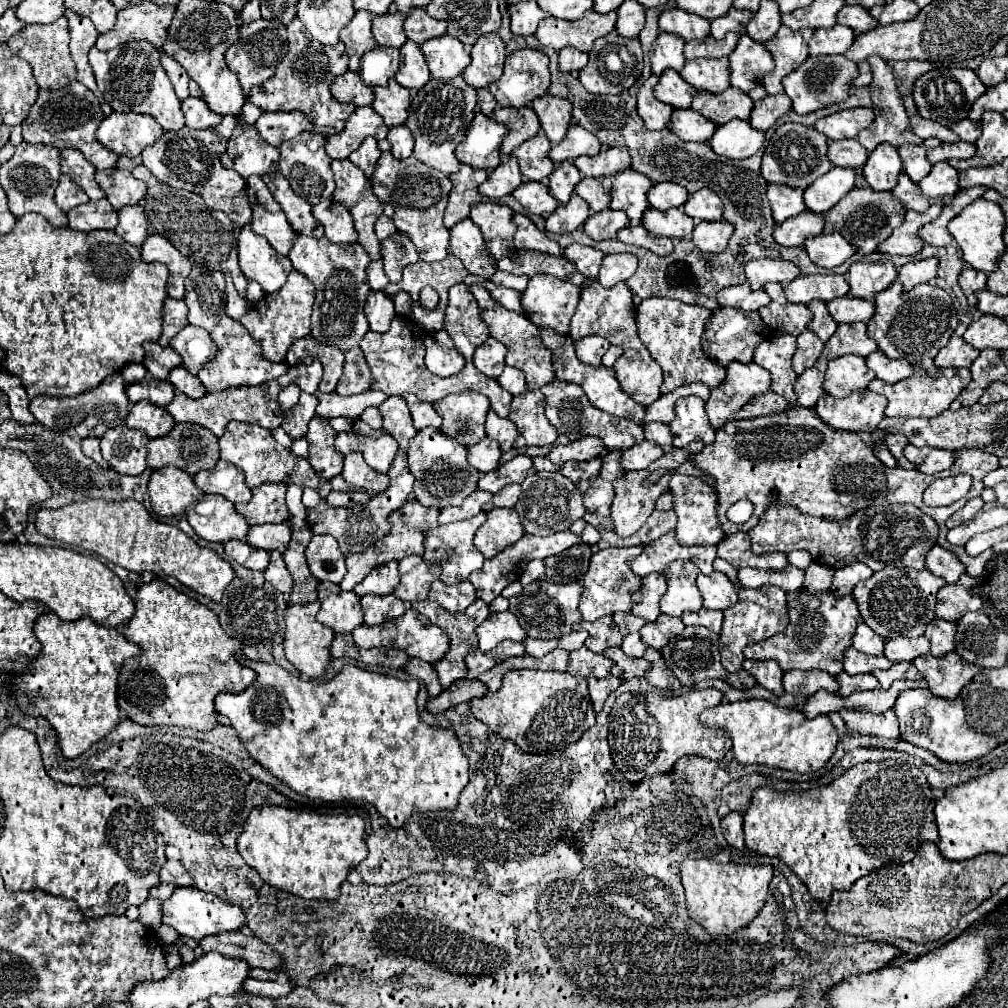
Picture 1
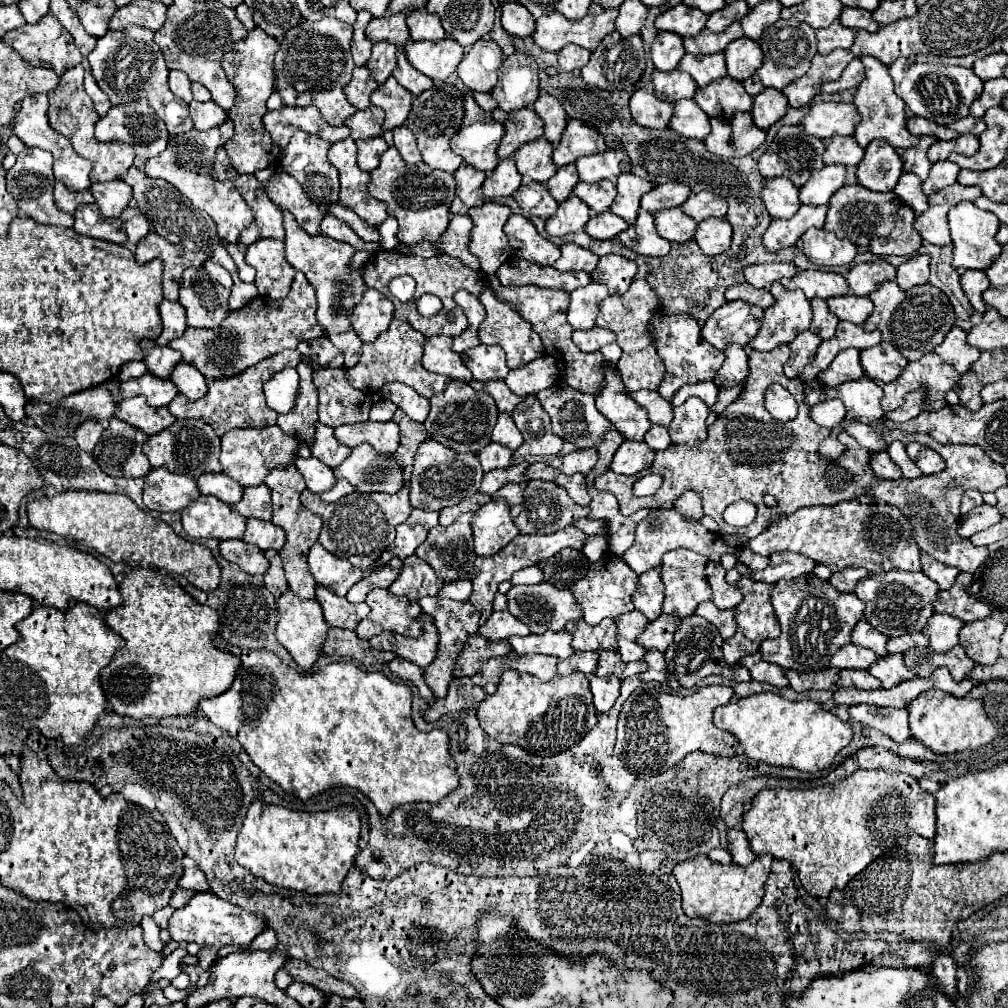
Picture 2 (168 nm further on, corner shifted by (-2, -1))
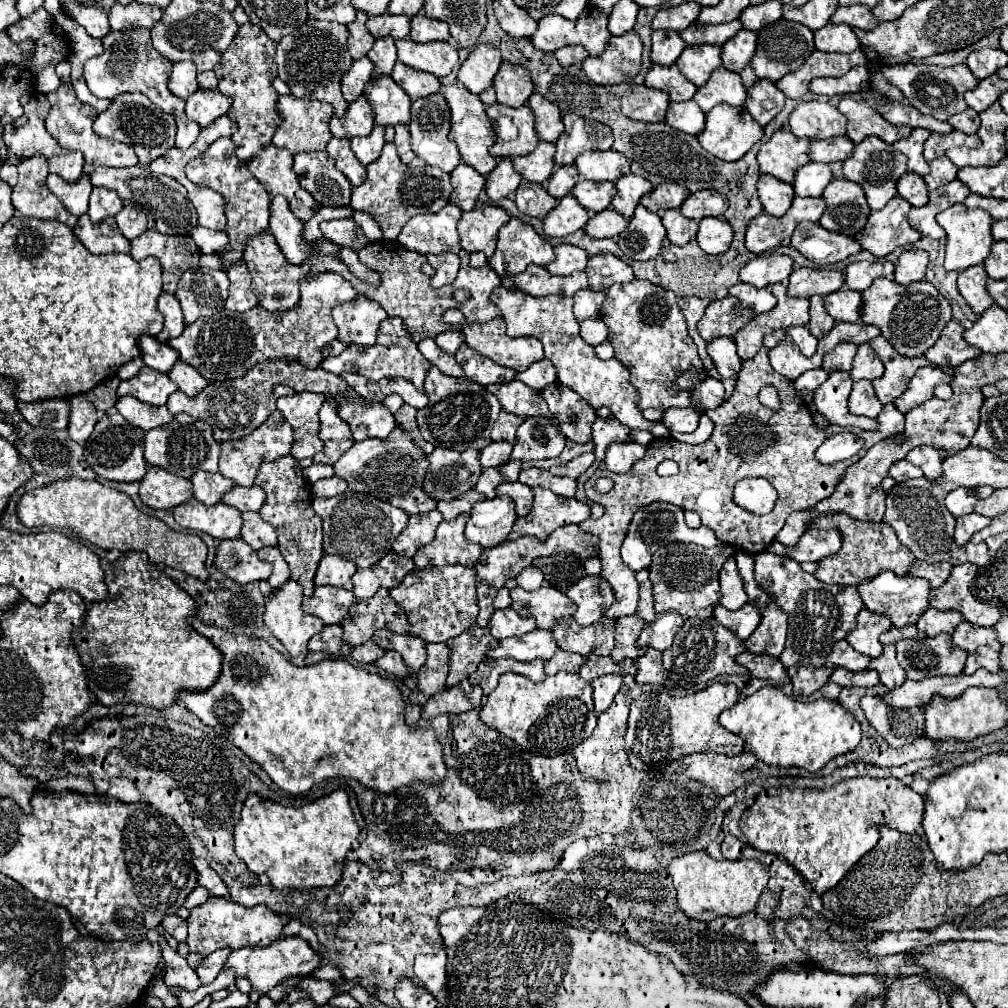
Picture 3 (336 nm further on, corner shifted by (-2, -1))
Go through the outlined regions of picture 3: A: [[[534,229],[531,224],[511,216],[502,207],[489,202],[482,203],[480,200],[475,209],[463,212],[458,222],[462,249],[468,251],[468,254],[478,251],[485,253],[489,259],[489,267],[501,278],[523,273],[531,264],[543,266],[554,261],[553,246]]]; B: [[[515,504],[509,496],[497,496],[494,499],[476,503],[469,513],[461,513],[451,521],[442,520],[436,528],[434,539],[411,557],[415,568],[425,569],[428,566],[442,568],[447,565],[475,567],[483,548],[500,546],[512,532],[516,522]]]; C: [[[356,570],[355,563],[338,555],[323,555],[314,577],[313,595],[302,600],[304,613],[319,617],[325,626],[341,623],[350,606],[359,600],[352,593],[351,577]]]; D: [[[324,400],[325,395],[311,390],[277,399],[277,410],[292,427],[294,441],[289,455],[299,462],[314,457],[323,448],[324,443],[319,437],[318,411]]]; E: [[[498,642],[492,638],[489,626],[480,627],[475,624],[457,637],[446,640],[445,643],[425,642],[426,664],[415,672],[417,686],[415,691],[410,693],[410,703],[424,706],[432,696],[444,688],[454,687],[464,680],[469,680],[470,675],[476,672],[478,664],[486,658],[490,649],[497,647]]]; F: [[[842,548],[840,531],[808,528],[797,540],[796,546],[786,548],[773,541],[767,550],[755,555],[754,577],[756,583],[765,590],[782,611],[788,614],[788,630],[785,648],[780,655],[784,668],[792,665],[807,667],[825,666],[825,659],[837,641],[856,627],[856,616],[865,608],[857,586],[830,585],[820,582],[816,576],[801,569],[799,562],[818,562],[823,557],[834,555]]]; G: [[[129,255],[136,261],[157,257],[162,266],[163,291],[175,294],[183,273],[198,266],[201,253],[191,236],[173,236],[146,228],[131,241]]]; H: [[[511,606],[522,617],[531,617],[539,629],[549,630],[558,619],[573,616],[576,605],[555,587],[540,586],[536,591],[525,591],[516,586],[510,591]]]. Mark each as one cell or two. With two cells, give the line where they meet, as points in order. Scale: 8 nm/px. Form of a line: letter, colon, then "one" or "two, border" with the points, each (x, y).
A: two, border (511, 216), (499, 229), (495, 249), (489, 259)
B: two, border (469, 513), (465, 523), (464, 535), (471, 542), (475, 542), (483, 547)
C: two, border (315, 586), (332, 584), (351, 591)
D: one
E: two, border (445, 643), (449, 649), (446, 687)
F: two, border (766, 550), (791, 557), (798, 562)
G: one
H: one

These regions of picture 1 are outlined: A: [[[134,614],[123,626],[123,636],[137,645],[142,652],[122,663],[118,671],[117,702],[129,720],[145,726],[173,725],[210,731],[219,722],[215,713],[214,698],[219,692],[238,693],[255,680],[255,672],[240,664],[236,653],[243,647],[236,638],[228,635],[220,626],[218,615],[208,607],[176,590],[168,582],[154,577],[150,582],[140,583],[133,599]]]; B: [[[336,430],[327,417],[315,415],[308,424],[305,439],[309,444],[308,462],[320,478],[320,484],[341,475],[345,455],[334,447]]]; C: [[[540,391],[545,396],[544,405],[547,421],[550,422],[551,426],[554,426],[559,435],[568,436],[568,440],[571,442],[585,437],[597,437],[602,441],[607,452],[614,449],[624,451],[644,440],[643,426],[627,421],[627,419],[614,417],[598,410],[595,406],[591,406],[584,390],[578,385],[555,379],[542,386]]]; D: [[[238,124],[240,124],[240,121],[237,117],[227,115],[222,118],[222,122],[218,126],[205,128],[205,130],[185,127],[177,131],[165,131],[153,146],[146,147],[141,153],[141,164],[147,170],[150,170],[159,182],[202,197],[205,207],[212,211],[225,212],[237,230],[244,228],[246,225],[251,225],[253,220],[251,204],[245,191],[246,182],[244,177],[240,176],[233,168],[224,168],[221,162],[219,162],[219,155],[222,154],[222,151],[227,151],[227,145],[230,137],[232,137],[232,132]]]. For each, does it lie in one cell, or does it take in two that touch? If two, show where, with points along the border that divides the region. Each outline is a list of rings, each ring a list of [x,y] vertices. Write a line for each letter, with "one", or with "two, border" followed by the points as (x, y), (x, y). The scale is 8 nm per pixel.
A: one
B: one
C: one
D: one

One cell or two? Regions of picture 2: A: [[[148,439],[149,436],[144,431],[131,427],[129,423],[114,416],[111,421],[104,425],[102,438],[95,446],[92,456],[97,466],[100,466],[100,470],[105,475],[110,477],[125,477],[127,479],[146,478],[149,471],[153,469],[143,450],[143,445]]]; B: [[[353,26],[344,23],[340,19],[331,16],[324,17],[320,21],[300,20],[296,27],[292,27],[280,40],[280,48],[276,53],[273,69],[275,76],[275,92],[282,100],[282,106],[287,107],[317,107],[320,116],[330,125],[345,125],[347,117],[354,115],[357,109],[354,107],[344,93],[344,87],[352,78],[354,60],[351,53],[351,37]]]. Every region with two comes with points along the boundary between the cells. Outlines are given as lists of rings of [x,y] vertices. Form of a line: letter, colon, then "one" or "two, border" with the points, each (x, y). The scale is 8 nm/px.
A: one
B: one

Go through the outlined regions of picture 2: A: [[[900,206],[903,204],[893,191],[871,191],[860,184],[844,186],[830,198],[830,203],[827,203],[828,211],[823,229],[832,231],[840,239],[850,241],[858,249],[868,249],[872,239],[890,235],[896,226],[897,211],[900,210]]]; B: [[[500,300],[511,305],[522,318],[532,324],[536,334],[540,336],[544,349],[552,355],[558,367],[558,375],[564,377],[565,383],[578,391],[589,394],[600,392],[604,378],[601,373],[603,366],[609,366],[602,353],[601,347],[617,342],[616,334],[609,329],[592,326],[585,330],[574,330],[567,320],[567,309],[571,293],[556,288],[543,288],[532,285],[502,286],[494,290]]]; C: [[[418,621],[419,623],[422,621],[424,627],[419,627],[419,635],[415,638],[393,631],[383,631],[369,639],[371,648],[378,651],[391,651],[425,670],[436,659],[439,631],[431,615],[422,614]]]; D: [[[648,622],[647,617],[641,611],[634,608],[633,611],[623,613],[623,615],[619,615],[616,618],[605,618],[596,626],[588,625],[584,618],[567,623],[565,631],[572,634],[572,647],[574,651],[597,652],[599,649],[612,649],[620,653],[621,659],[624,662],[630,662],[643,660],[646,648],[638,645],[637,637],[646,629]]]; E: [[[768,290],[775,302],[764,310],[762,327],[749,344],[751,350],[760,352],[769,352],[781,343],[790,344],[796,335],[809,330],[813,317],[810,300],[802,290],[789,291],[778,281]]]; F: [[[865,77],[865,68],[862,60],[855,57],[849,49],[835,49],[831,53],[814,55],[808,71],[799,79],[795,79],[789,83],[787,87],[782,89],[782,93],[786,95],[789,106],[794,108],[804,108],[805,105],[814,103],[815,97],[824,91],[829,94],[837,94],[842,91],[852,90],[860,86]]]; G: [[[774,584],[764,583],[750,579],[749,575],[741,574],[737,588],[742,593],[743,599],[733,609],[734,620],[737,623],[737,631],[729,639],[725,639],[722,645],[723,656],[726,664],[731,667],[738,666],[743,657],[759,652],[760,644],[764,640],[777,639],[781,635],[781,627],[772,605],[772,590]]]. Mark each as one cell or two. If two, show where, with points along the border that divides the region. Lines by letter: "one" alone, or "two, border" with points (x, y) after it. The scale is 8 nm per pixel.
A: one
B: two, border (575, 330), (572, 333), (572, 341), (581, 350), (584, 352), (599, 352)
C: one
D: two, border (615, 618), (616, 634), (617, 649)
E: one
F: two, border (855, 57), (835, 80), (826, 82), (820, 88), (821, 90)
G: one

